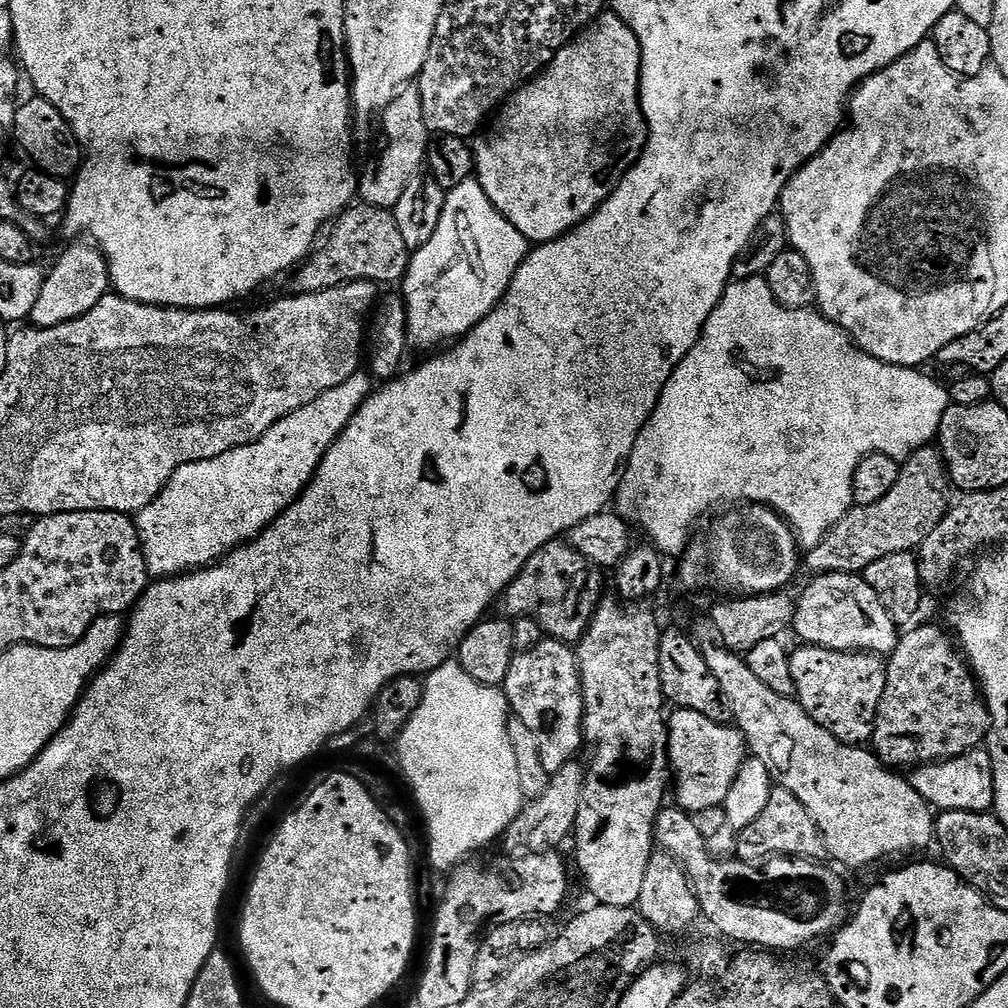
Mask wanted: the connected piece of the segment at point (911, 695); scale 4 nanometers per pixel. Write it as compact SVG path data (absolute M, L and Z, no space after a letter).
M919 624L909 627L905 631L909 632L897 639L896 649L887 657L886 690L882 690L876 723L872 725L871 747L883 764L896 770L904 770L907 764L919 766L937 760L952 760L955 756L971 752L987 741L992 725L992 716L988 713L982 689L957 641L943 627Z

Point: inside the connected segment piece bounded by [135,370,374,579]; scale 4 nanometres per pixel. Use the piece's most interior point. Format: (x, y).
(209, 508)

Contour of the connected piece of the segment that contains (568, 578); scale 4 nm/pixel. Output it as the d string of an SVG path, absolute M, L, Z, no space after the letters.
M560 538L551 540L528 559L514 582L502 593L503 615L508 618L529 616L539 622L551 639L579 645L605 595L604 576L605 573L571 543Z

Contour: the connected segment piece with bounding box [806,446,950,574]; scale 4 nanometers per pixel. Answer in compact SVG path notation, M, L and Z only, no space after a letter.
M936 446L920 448L903 461L898 482L885 497L878 498L878 502L870 502L870 506L856 504L824 535L817 548L807 549L806 568L808 564L812 574L863 574L870 562L878 562L878 558L886 558L886 554L919 549L930 530L934 530L934 526L938 526L948 513L948 488L950 481L944 453Z

